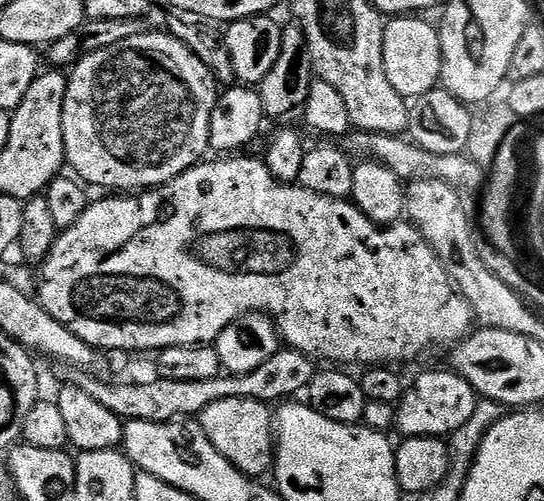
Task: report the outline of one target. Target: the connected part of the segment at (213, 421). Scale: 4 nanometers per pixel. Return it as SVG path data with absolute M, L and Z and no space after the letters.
M222 398L201 412L199 417L206 438L236 468L253 478L263 477L263 472L274 464L274 412L265 401L250 398Z

